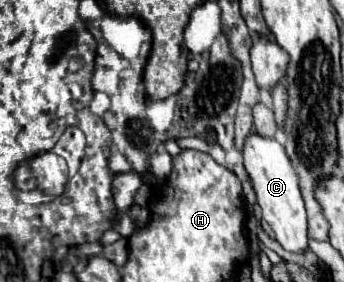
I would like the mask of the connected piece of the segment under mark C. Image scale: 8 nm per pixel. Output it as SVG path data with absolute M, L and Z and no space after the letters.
M250 133L244 141L244 169L250 177L250 183L256 191L258 205L262 209L262 219L274 229L276 241L286 251L308 251L308 235L306 235L306 209L298 187L298 177L294 173L294 167L284 151L284 147L272 139L262 137L258 133Z

